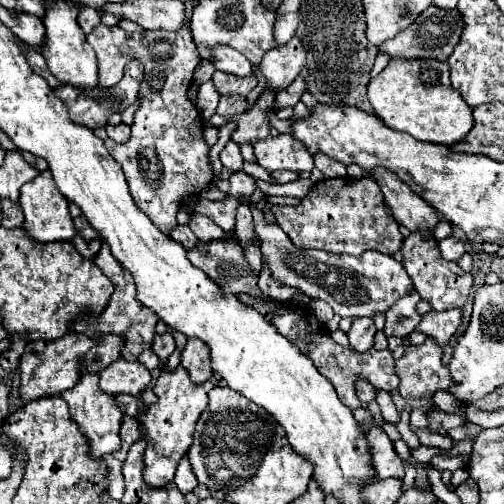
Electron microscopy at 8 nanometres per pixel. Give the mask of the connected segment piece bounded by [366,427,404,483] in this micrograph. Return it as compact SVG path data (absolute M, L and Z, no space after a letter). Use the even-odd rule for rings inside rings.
M372 427L366 439L372 449L372 467L376 467L376 479L372 479L372 483L380 479L388 479L388 477L402 479L404 465L398 453L394 451L394 443L388 439L388 435L380 427Z

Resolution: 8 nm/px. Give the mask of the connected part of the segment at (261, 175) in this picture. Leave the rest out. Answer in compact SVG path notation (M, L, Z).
M244 163L244 173L248 173L248 175L252 175L256 181L264 181L264 183L274 183L274 179L272 179L272 175L268 173L268 171L264 171L258 163Z

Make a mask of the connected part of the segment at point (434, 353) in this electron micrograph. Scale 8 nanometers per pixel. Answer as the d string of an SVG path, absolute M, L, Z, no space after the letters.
M426 339L420 347L408 347L404 357L396 361L400 377L400 395L406 399L428 399L436 389L448 389L452 383L448 367L442 365L442 349L434 339Z

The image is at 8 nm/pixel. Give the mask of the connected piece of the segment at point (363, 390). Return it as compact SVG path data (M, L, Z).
M358 381L358 383L356 383L356 391L358 391L358 399L360 399L362 403L374 401L374 399L376 399L376 393L378 393L378 389L372 387L368 381Z

